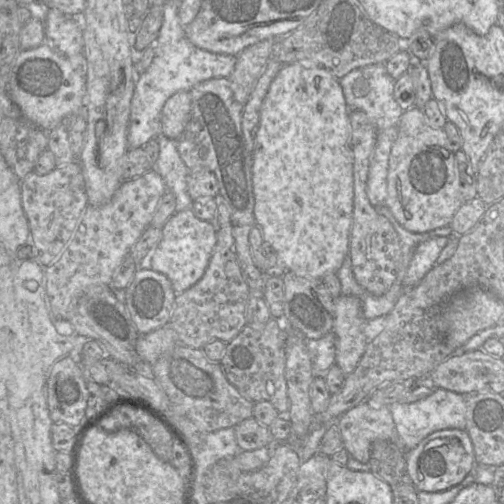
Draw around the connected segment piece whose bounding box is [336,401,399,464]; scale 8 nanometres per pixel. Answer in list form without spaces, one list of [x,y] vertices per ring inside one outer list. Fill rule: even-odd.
[[[366,401],[348,410],[337,421],[344,448],[359,462],[369,462],[371,446],[377,440],[398,443],[398,431],[389,406],[372,407]]]

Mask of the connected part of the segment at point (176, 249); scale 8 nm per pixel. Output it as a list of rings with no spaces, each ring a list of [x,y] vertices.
[[[191,208],[185,209],[185,210],[180,211],[180,212],[175,212],[167,220],[167,222],[163,226],[163,228],[162,228],[162,238],[159,241],[159,243],[158,243],[157,247],[155,248],[155,250],[150,255],[150,257],[145,262],[145,264],[144,265],[139,265],[139,266],[148,266],[149,268],[153,269],[154,271],[157,271],[159,273],[164,274],[171,281],[171,284],[172,284],[173,289],[176,292],[176,294],[182,293],[182,292],[186,291],[187,289],[191,288],[193,285],[195,285],[202,278],[202,276],[204,275],[204,273],[206,271],[206,268],[208,266],[208,263],[210,261],[212,252],[214,250],[214,247],[215,247],[215,244],[216,244],[216,240],[217,240],[217,225],[214,222],[200,220],[199,218],[197,218],[194,215],[194,213],[192,212]]]

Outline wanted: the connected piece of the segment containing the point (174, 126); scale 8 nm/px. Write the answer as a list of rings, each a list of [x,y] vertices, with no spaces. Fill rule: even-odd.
[[[189,91],[173,94],[165,103],[161,116],[161,133],[177,140],[191,118],[192,98]]]

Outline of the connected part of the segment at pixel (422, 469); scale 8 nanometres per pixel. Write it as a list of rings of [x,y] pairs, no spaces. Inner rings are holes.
[[[466,430],[435,431],[415,448],[404,450],[408,474],[418,491],[438,492],[461,483],[476,465],[473,443]]]

